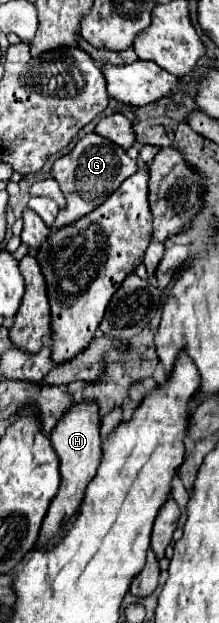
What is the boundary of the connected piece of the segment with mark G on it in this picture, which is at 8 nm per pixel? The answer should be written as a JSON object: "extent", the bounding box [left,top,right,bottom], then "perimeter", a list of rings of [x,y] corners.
{"extent":[51,132,137,228],"perimeter":[[[95,132],[85,134],[73,146],[73,150],[69,154],[57,158],[53,168],[51,168],[51,176],[59,182],[61,192],[67,200],[67,206],[59,212],[53,226],[55,228],[65,228],[65,226],[73,224],[73,220],[79,220],[81,216],[87,216],[89,212],[93,212],[93,208],[103,204],[107,200],[107,196],[113,194],[125,178],[129,178],[135,172],[137,172],[137,162],[131,160],[121,146],[113,144],[111,140],[107,140],[107,138],[103,138]]]}

